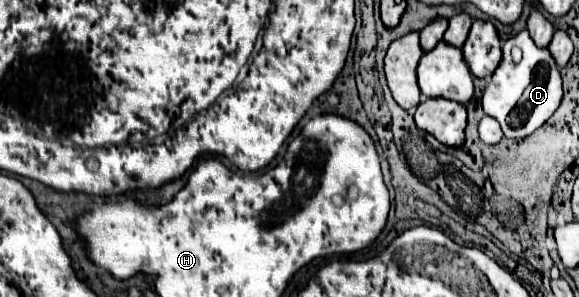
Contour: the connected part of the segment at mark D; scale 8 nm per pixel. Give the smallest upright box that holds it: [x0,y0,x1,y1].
[482,29,562,137]

